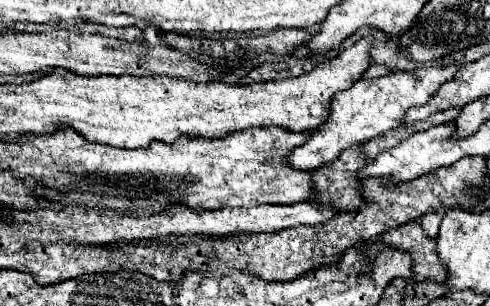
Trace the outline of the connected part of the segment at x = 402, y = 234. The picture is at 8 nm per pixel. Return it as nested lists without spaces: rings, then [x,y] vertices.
[[[408,222],[384,232],[380,240],[370,242],[366,248],[366,256],[374,260],[382,248],[394,248],[394,250],[406,252],[412,258],[414,284],[420,284],[424,280],[442,282],[446,280],[446,268],[442,268],[442,262],[434,254],[434,244],[436,240],[430,240],[428,236],[424,236],[418,222]]]

